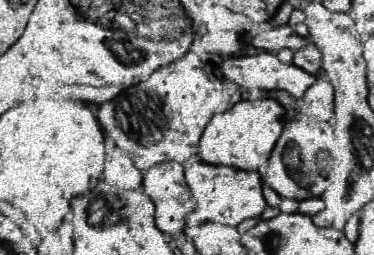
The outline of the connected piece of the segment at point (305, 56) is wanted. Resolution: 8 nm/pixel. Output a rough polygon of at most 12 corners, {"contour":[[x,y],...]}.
{"contour":[[313,43],[293,51],[293,63],[309,73],[321,67],[321,53]]}

